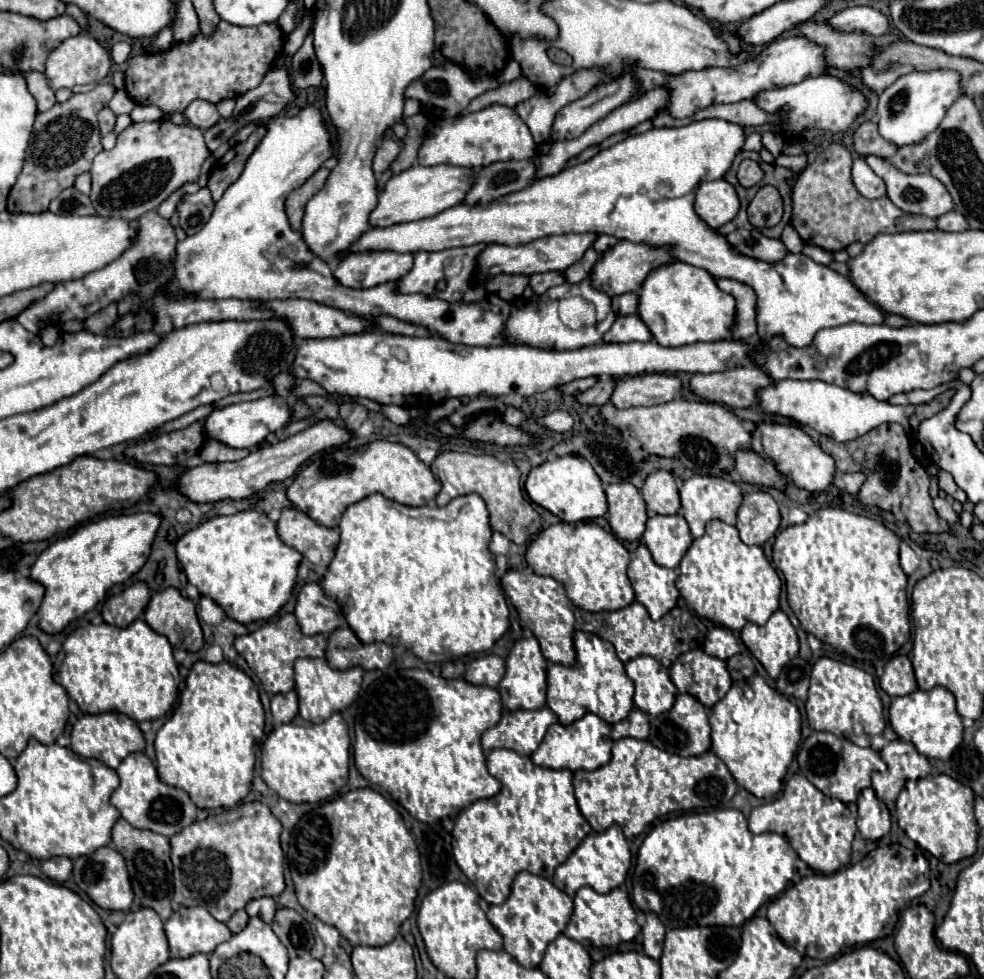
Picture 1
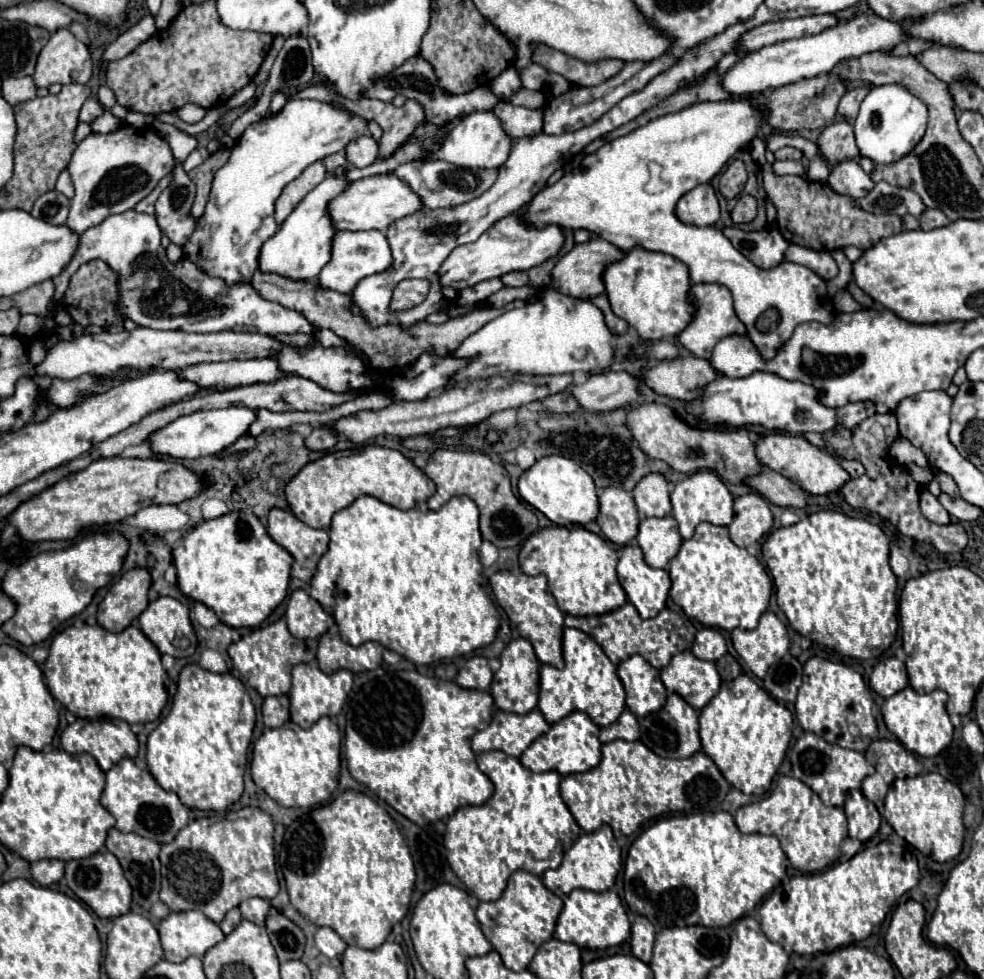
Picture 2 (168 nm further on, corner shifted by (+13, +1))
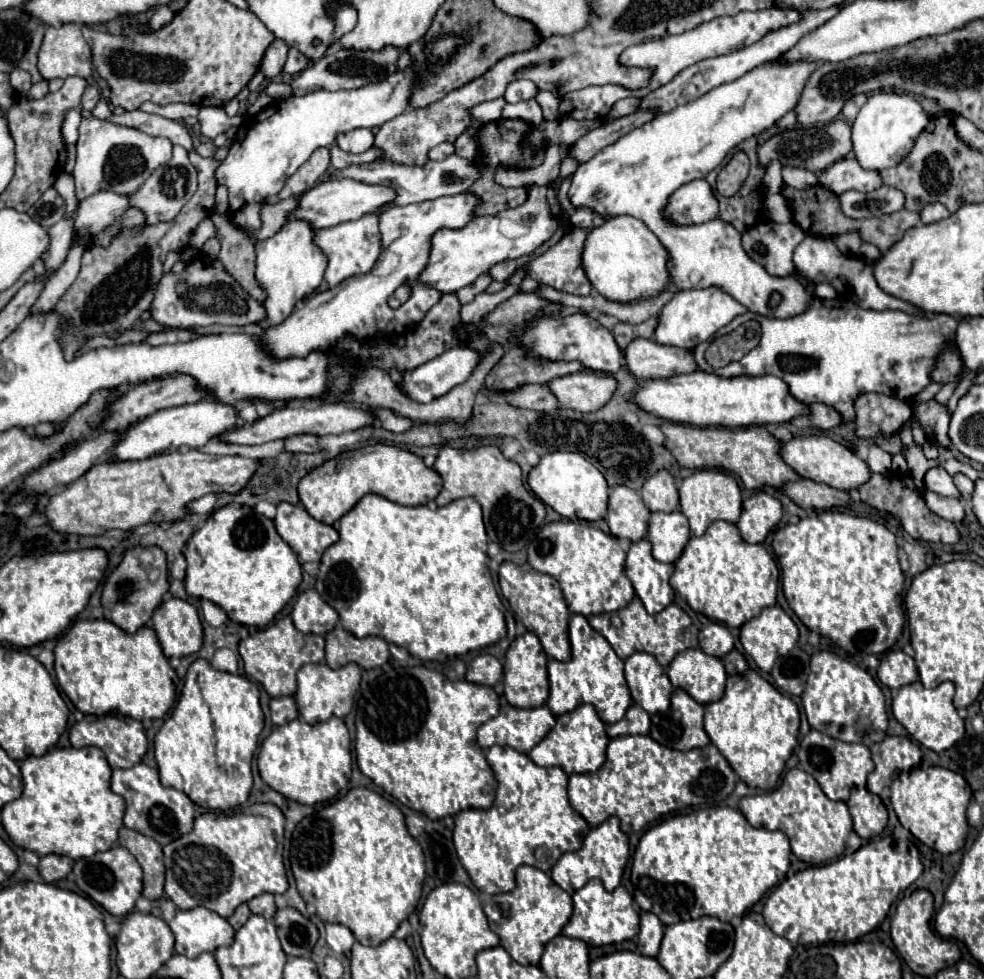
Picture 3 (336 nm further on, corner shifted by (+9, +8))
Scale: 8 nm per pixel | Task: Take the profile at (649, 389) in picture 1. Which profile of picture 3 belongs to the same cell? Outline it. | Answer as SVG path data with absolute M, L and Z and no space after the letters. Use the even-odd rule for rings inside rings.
M577 372L549 382L551 392L563 408L577 412L597 412L603 408L617 390L617 380L603 372Z

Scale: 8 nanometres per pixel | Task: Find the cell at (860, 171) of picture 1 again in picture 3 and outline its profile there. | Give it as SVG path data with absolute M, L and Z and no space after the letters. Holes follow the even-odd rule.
M843 158L819 174L819 184L831 188L837 196L847 190L871 192L881 186L881 176L861 168L855 158Z

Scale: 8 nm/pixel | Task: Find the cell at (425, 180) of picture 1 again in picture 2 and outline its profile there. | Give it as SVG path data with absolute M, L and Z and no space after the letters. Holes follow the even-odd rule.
M375 175L367 179L359 179L349 183L335 199L329 201L327 215L337 231L347 229L347 231L367 231L367 229L377 229L385 233L385 227L393 223L393 219L401 219L405 215L413 215L421 209L421 199L401 183L395 175Z

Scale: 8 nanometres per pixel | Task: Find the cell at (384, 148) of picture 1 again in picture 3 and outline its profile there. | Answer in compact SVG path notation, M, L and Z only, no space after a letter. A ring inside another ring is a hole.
M359 128L359 130L353 130L353 132L347 132L347 134L341 134L337 138L337 146L345 152L351 152L351 154L361 154L361 152L367 152L371 146L373 146L373 132L367 130L367 128Z

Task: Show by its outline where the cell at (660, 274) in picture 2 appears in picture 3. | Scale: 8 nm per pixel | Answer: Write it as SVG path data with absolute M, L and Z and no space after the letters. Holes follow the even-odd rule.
M617 216L607 218L603 226L593 228L583 250L583 268L589 282L611 302L629 304L657 296L671 284L667 270L669 252L659 238L637 218Z

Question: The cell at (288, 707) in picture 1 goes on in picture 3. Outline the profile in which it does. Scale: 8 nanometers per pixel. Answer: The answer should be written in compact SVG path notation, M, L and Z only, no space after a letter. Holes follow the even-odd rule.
M293 696L271 698L269 706L271 706L271 720L273 720L273 724L287 724L289 720L295 720L299 716Z

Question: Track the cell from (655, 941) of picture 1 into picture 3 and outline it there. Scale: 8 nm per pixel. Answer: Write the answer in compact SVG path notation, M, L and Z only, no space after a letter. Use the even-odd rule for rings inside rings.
M641 912L641 928L637 936L637 950L643 956L657 956L663 938L663 924L653 912Z

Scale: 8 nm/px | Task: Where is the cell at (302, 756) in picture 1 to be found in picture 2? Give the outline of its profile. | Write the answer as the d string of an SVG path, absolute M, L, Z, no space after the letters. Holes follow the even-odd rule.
M321 717L313 727L305 731L297 725L295 725L295 731L289 727L265 729L263 735L253 745L251 777L257 787L261 787L273 801L277 801L283 807L313 809L325 803L331 797L331 793L337 789L339 771L341 771L341 733L339 733L339 727L329 717Z

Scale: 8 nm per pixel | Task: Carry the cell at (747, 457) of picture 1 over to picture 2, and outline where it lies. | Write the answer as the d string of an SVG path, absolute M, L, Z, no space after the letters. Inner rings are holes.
M763 467L759 475L749 477L745 483L757 493L761 493L773 505L795 507L795 509L807 505L807 491L803 491L799 485L795 485L793 481L789 481L787 477L779 475L769 467Z

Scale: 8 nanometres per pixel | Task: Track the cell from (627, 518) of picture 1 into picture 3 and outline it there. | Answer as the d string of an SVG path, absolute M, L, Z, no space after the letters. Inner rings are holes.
M625 486L611 488L607 524L615 538L627 538L631 542L641 540L647 534L649 514L639 492Z

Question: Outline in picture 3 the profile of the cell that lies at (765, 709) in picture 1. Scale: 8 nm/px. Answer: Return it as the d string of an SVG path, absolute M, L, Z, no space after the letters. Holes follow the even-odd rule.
M755 670L729 676L721 700L705 706L705 732L729 760L735 774L751 788L775 788L799 734L799 708Z

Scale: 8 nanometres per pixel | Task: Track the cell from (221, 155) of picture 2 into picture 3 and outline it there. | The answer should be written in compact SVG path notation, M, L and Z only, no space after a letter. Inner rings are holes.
M195 150L189 152L191 164L199 172L199 188L195 196L183 206L183 210L177 214L173 222L161 222L157 226L145 226L141 232L137 228L123 230L113 238L109 246L89 246L83 252L81 258L81 270L77 280L71 284L71 288L65 292L65 296L57 302L55 312L69 318L73 322L73 328L67 330L67 334L61 338L63 350L67 358L73 358L73 352L79 348L79 344L85 338L107 334L111 336L117 330L129 330L131 324L145 312L153 300L155 286L159 278L163 276L163 260L169 250L183 250L189 242L189 236L193 228L207 218L215 208L215 170L221 164L221 160L215 158L203 158Z

